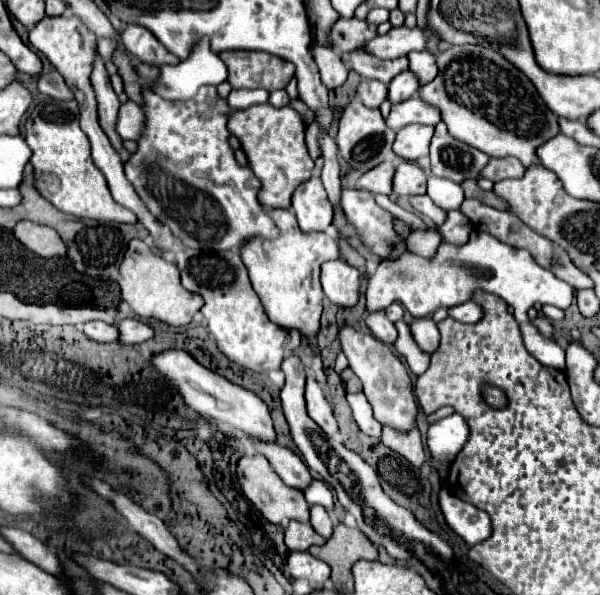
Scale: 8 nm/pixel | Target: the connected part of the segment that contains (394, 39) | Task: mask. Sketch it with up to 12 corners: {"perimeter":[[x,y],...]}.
{"perimeter":[[393,27],[367,41],[363,51],[379,59],[399,59],[423,51],[427,37]]}

